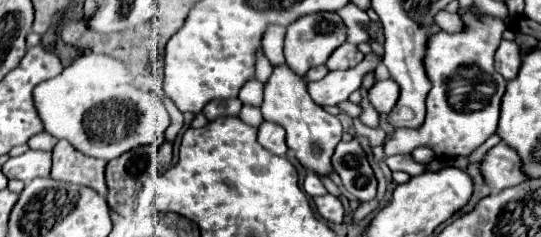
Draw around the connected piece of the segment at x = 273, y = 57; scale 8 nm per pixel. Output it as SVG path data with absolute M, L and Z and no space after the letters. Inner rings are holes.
M270 26L268 32L264 34L262 50L264 50L264 56L270 60L272 66L284 64L284 54L282 54L284 34L286 34L286 28L282 28L282 26Z

